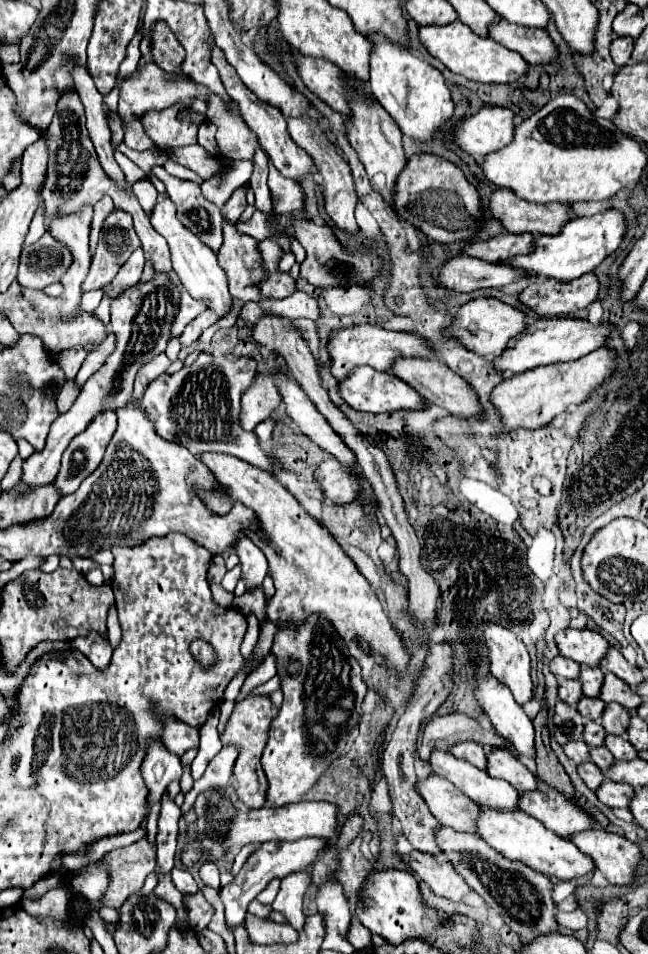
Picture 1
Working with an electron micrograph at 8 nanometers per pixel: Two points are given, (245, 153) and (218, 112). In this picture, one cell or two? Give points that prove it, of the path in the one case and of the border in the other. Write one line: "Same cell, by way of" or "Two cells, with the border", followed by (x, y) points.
Same cell, by way of (234, 133)

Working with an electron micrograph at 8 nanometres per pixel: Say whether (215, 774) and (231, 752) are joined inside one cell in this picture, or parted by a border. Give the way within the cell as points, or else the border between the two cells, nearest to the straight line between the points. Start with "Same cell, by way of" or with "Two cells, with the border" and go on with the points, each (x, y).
Same cell, by way of (223, 765)

